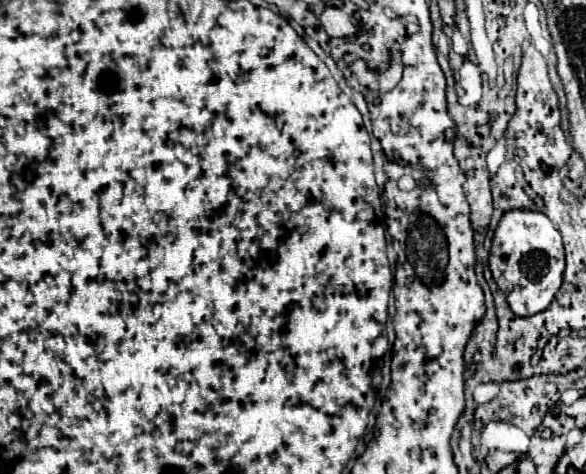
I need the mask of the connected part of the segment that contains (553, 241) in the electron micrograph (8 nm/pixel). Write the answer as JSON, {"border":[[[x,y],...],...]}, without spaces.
{"border":[[[528,209],[506,211],[492,239],[490,271],[516,315],[526,317],[544,311],[562,283],[564,247],[560,231],[544,213]]]}

